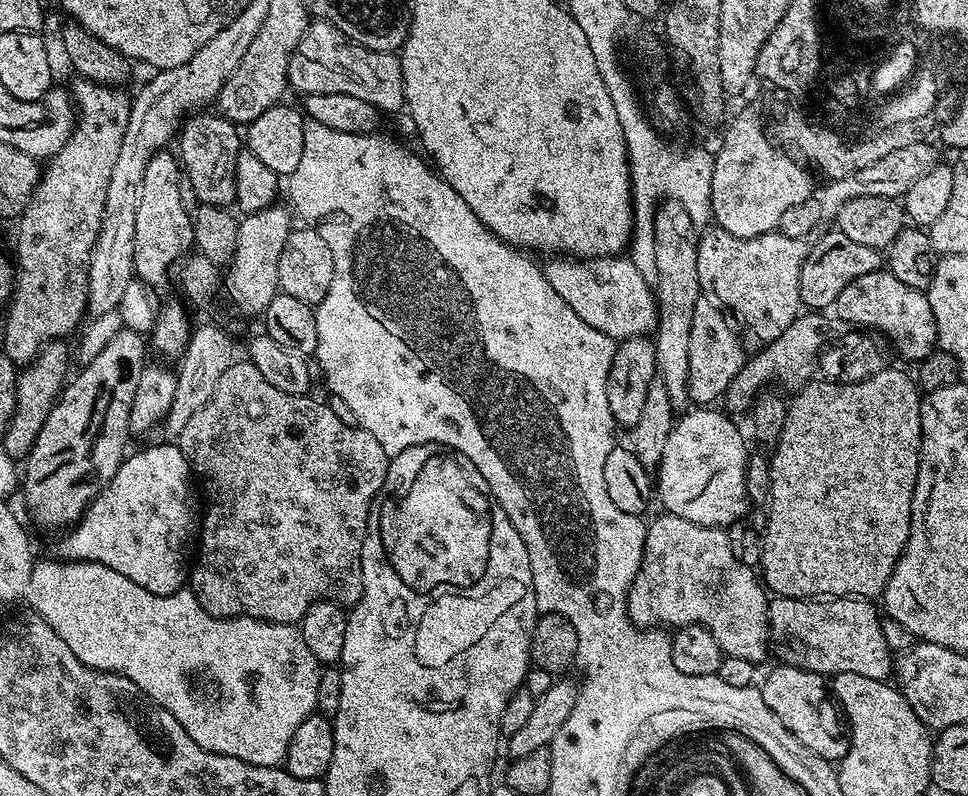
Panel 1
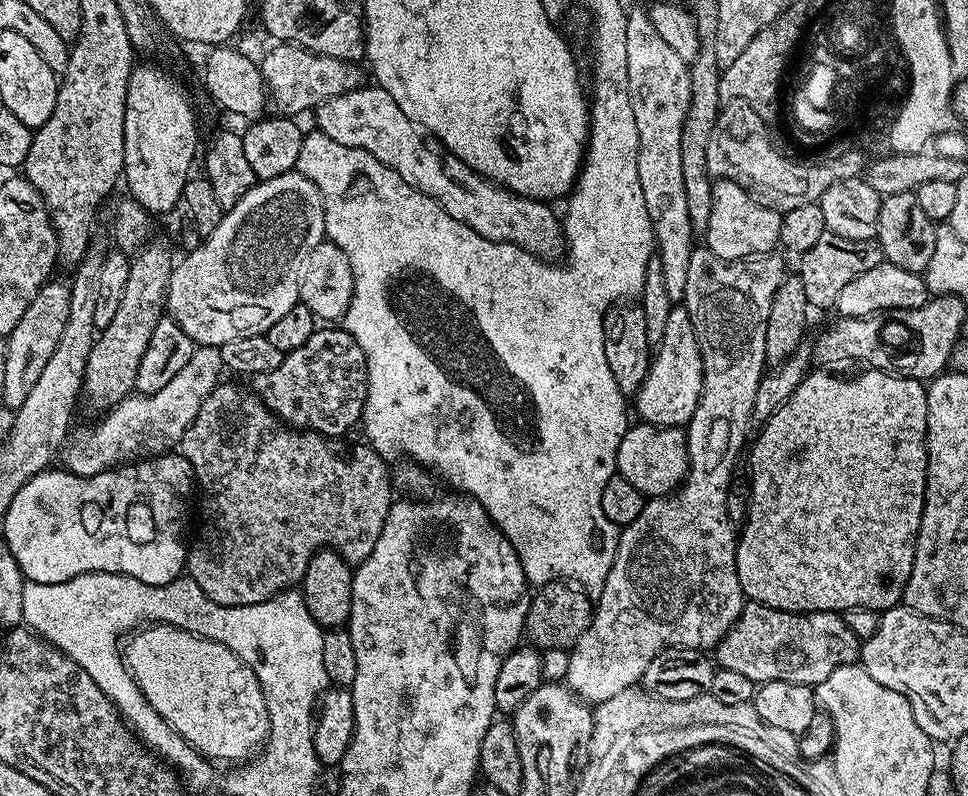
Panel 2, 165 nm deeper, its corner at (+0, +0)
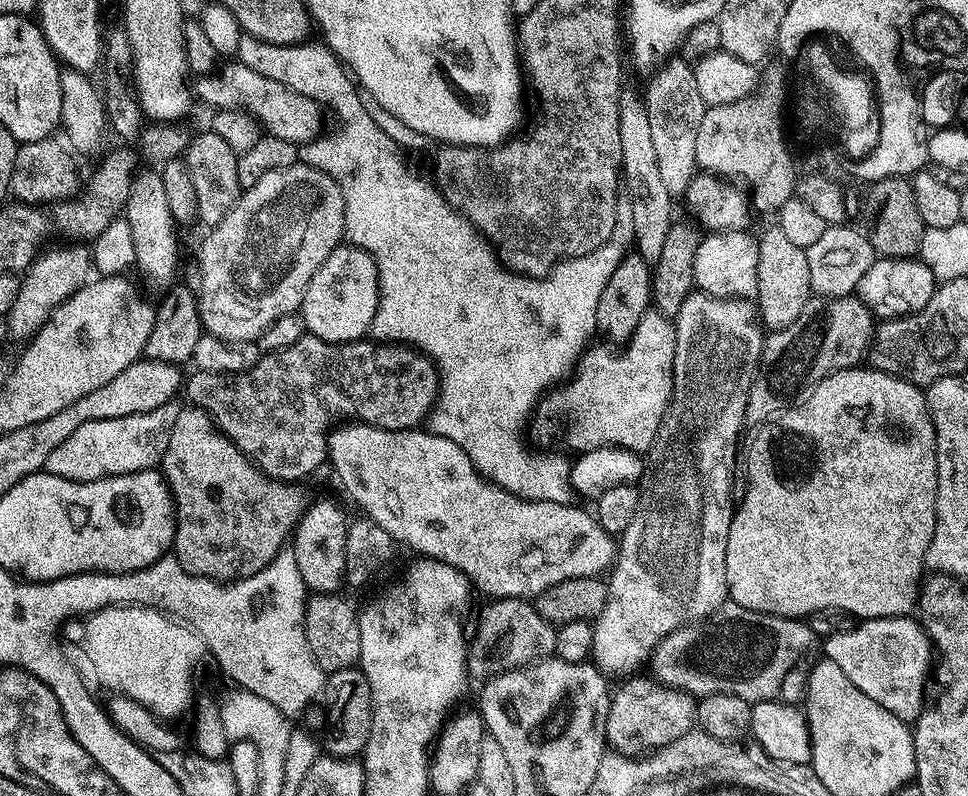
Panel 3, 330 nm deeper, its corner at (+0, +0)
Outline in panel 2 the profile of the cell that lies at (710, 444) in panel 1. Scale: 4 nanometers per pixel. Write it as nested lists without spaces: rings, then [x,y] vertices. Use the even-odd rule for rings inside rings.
[[[636,422],[616,451],[616,472],[630,486],[644,493],[645,497],[667,496],[684,483],[688,474],[688,442],[683,427],[657,428],[654,424]]]

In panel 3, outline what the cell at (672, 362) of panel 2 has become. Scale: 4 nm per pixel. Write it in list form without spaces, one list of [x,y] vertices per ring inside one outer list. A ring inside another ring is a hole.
[[[649,310],[642,314],[642,318],[638,322],[638,326],[634,330],[631,340],[623,345],[622,350],[615,356],[612,352],[607,352],[604,348],[589,347],[584,355],[580,357],[579,364],[574,369],[574,375],[571,377],[570,383],[563,383],[561,386],[555,387],[549,391],[547,395],[541,399],[537,405],[534,417],[531,419],[531,427],[536,427],[536,432],[544,440],[560,440],[564,439],[570,447],[573,448],[573,453],[579,454],[582,452],[589,452],[595,448],[629,448],[632,452],[639,452],[641,454],[647,453],[648,449],[652,447],[654,438],[658,434],[658,430],[662,426],[662,418],[666,414],[669,404],[672,403],[672,375],[674,374],[674,346],[676,345],[676,326],[675,323],[664,313],[655,310]]]

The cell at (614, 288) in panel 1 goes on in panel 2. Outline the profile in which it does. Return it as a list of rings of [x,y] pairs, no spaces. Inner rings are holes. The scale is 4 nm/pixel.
[[[365,86],[355,88],[346,94],[338,94],[329,100],[321,100],[314,109],[316,115],[316,124],[320,127],[320,132],[325,141],[350,146],[358,150],[366,150],[382,162],[382,166],[390,166],[406,186],[414,186],[426,198],[434,198],[450,218],[470,226],[482,238],[487,240],[501,240],[507,244],[518,246],[524,252],[529,252],[541,258],[560,258],[566,252],[566,240],[562,235],[562,220],[551,212],[549,205],[543,200],[531,200],[525,196],[514,194],[508,188],[503,188],[500,184],[495,184],[486,176],[480,176],[462,158],[458,158],[453,152],[449,152],[439,140],[429,138],[402,110],[398,107],[398,102],[390,98],[386,90],[378,86]]]

